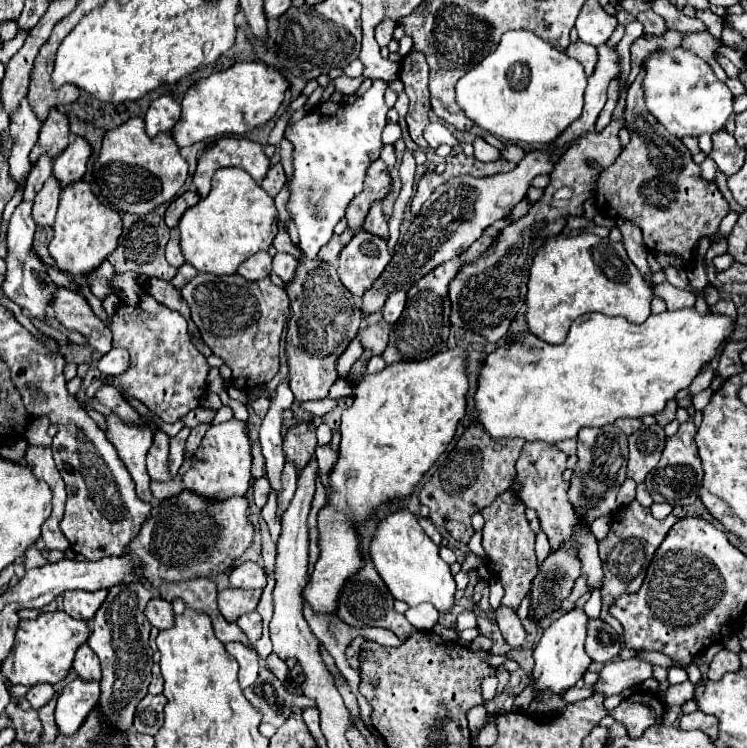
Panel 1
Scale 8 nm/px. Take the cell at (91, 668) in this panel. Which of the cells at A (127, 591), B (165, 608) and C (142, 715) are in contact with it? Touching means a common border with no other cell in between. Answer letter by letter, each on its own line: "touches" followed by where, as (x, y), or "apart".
A: touches (97, 657)
B: apart
C: apart

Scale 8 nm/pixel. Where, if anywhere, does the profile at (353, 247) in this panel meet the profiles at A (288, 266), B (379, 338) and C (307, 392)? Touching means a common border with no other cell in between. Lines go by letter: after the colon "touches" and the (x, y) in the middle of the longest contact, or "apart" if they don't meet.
A: apart
B: apart
C: touches (344, 285)

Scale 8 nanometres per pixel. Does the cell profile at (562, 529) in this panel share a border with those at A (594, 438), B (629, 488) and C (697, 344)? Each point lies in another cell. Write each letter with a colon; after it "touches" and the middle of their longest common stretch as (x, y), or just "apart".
A: touches (573, 509)
B: apart
C: touches (541, 442)

